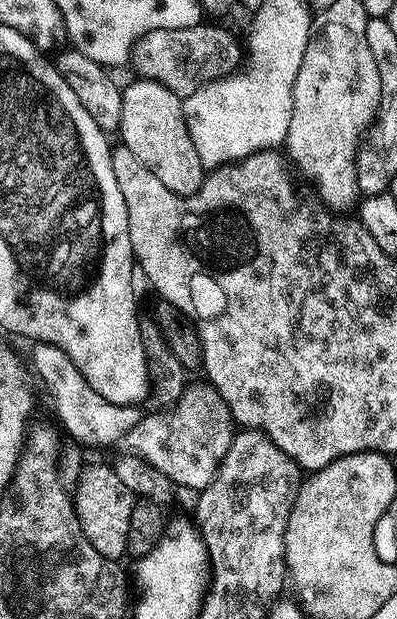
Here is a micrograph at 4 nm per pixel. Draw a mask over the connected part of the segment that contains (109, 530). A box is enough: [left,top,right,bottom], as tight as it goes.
[73,464,137,560]

